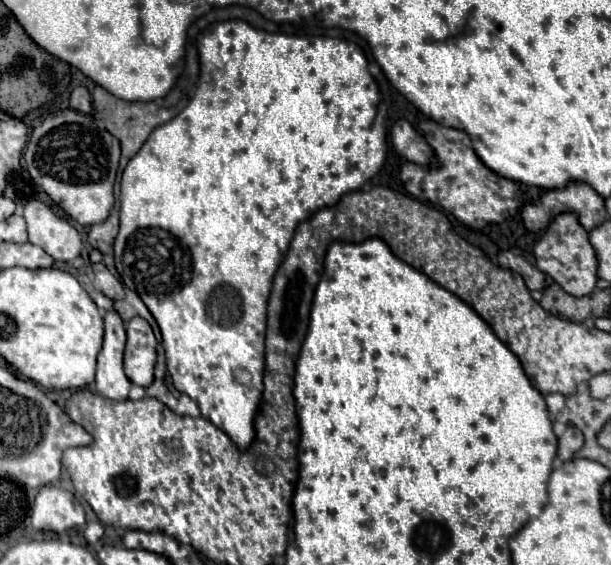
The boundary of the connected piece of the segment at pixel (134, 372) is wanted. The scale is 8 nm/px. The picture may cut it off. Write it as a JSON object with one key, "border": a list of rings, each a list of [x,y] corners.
{"border":[[[143,318],[126,324],[125,374],[133,384],[147,388],[153,382],[157,340],[151,326]]]}

